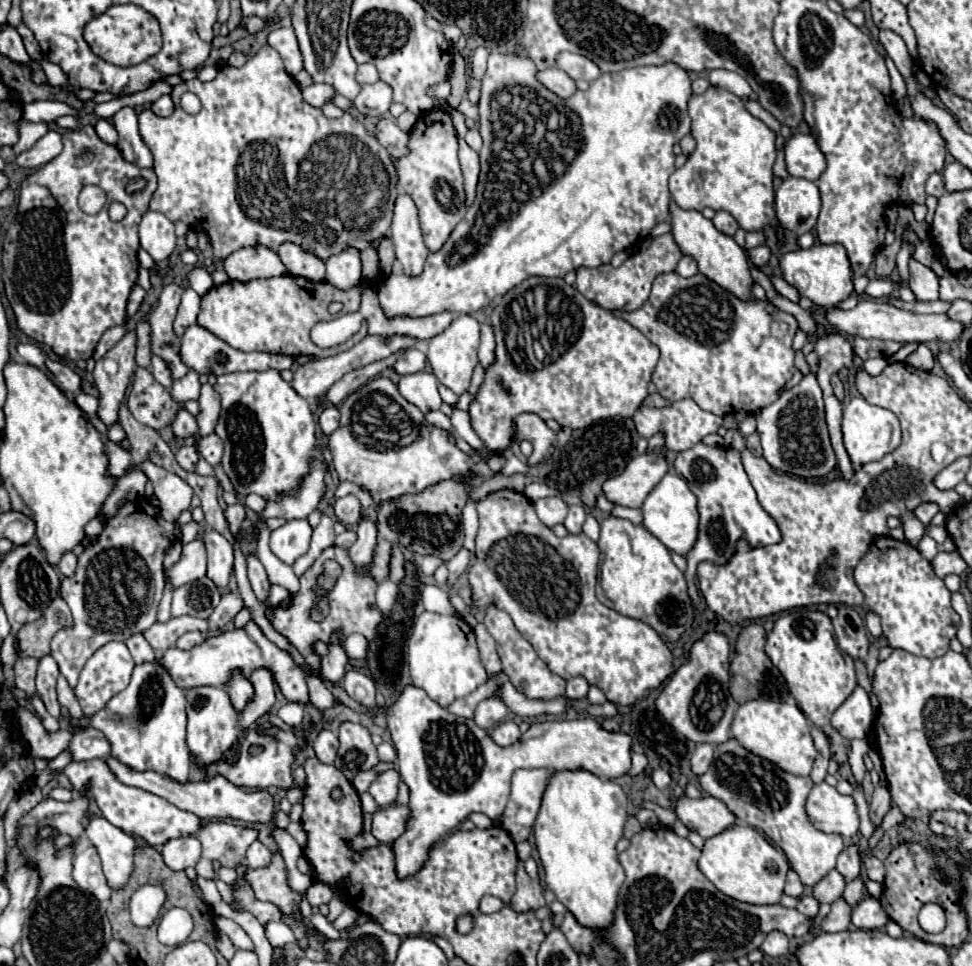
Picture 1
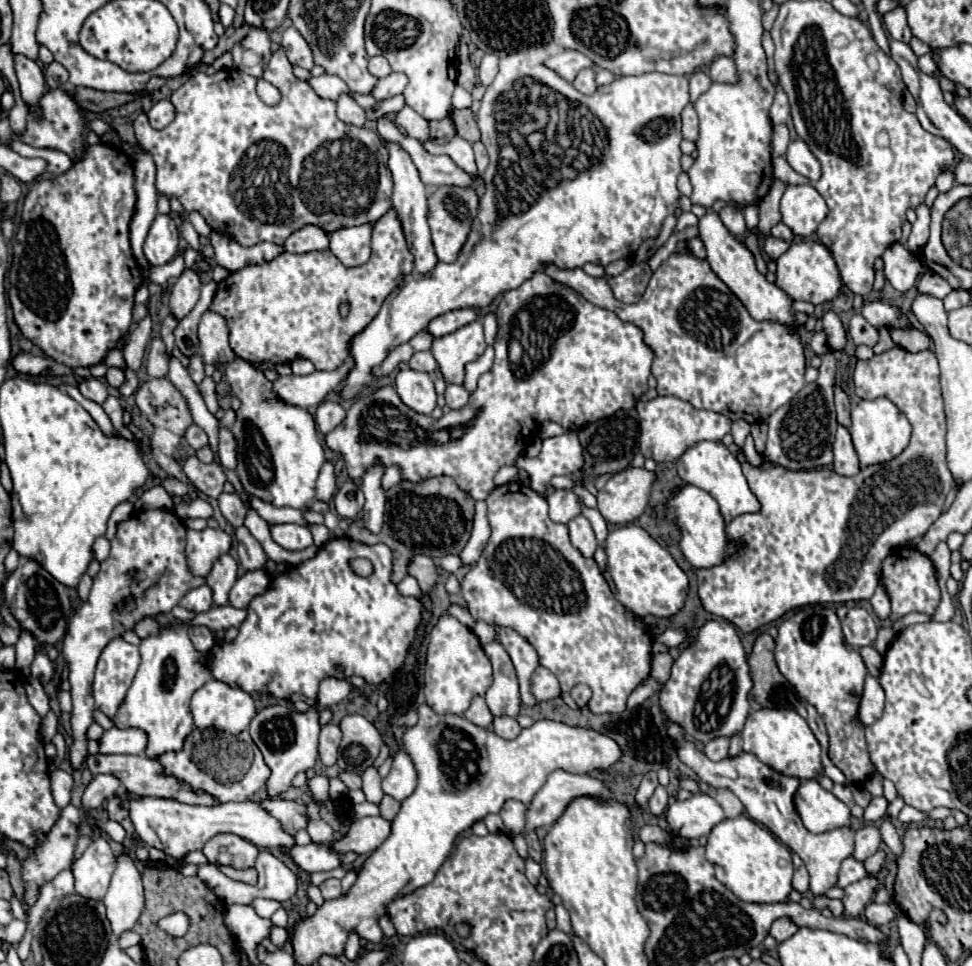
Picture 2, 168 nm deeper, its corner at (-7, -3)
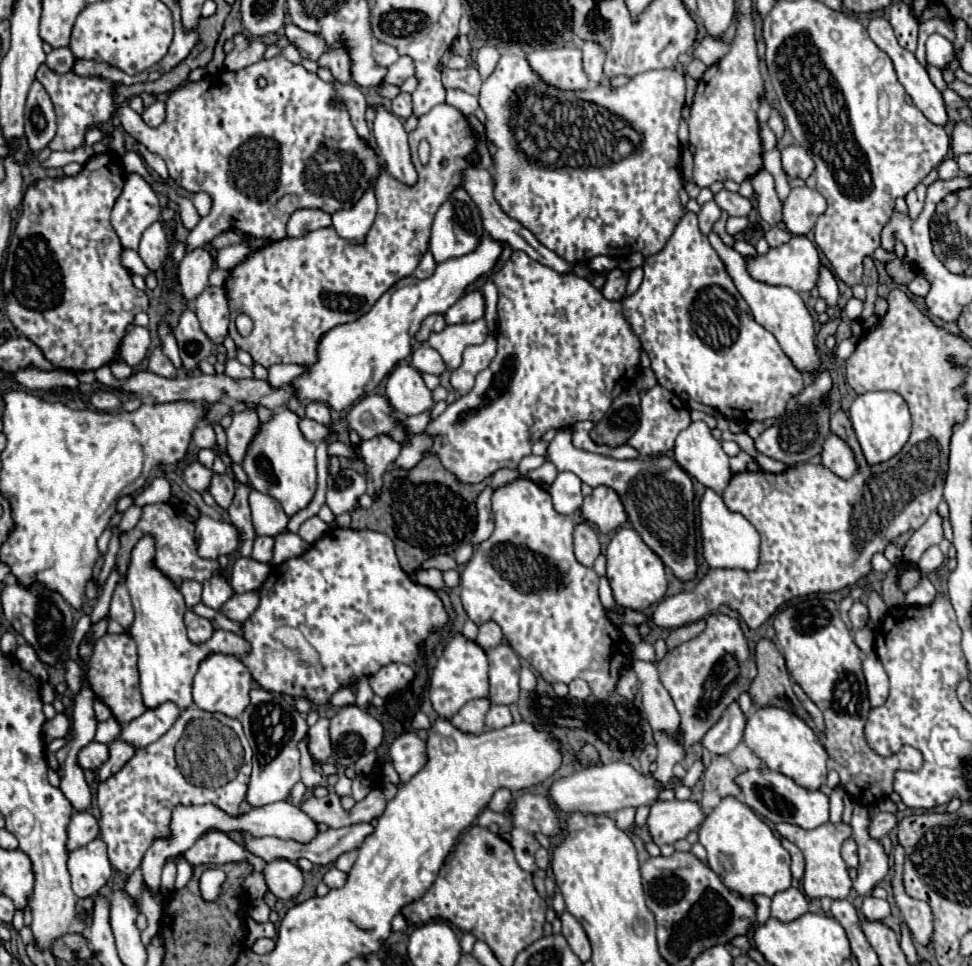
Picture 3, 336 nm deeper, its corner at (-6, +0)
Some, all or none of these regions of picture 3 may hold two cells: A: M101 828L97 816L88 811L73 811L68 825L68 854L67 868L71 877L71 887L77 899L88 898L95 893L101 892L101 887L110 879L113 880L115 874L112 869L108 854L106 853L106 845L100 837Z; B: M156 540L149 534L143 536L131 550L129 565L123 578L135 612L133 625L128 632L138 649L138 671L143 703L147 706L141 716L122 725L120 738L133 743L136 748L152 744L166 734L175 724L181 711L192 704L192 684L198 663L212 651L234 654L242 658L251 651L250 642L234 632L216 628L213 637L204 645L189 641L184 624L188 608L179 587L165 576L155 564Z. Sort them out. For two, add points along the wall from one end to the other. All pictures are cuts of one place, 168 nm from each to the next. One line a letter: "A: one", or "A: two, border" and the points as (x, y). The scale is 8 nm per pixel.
A: two, border (99, 837), (84, 844), (70, 851)
B: two, border (147, 709), (163, 701), (170, 700), (182, 710)

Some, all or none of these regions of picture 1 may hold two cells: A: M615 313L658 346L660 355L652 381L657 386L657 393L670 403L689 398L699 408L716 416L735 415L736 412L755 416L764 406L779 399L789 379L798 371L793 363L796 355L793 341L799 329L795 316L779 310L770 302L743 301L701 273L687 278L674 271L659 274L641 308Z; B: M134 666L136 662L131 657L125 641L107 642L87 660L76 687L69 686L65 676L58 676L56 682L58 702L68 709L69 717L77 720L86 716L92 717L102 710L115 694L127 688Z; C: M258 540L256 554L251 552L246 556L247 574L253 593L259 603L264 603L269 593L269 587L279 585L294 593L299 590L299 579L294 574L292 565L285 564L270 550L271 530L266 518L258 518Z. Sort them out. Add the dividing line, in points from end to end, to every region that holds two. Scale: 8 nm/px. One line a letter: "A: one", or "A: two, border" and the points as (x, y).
A: one
B: two, border (74, 687), (74, 695), (85, 716)
C: two, border (256, 554), (265, 570), (271, 585)

